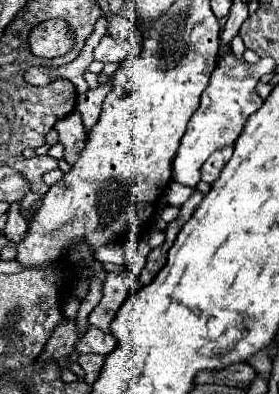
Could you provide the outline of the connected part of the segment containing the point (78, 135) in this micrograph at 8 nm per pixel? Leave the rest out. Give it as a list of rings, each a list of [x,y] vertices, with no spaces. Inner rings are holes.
[[[72,111],[68,117],[64,117],[62,121],[56,123],[54,127],[60,135],[60,143],[64,147],[64,159],[74,165],[80,151],[84,149],[86,143],[86,129],[82,125],[82,117],[78,111]]]

